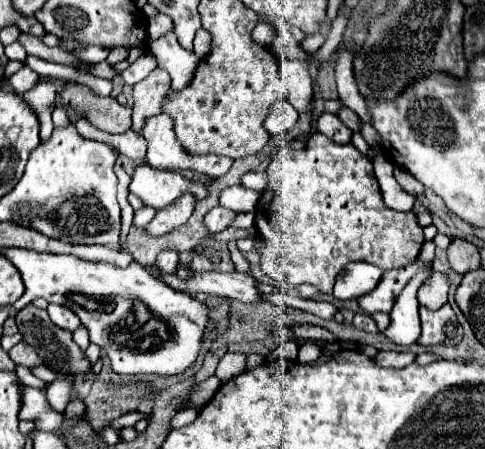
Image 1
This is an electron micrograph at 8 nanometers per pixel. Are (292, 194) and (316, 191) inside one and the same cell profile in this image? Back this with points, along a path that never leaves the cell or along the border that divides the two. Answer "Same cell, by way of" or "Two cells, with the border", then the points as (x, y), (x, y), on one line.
Same cell, by way of (302, 200)

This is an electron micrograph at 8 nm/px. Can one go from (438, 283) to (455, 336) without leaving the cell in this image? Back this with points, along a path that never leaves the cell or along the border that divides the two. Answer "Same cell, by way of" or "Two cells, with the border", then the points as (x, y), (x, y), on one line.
Two cells, with the border (419, 306), (424, 306), (428, 307), (428, 309), (436, 310), (440, 309), (440, 307), (442, 307), (442, 305), (445, 305), (447, 302)

